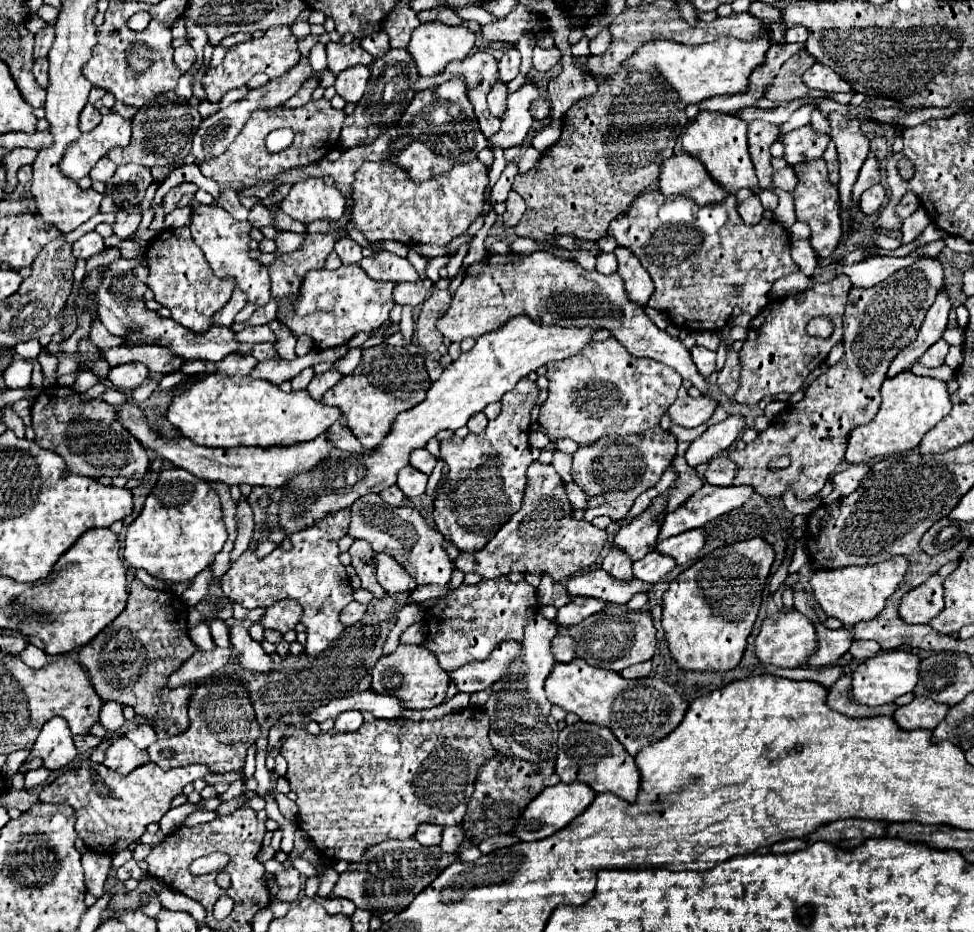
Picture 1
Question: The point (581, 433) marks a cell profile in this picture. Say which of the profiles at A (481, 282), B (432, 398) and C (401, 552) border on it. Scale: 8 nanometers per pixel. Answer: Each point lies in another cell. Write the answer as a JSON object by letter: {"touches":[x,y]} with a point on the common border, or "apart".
{"A":{"touches":[647,357]},"B":{"touches":[568,357]},"C":"apart"}

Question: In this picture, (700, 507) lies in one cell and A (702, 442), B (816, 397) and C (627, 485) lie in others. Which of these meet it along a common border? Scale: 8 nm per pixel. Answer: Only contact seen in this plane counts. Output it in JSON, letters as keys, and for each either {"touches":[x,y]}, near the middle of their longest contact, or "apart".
{"A":"apart","B":{"touches":[744,485]},"C":"apart"}

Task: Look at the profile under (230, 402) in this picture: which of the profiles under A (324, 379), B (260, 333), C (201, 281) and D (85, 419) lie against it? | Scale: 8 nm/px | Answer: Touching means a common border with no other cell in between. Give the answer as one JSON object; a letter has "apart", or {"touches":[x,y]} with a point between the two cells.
{"A":{"touches":[312,396]},"B":"apart","C":"apart","D":"apart"}

